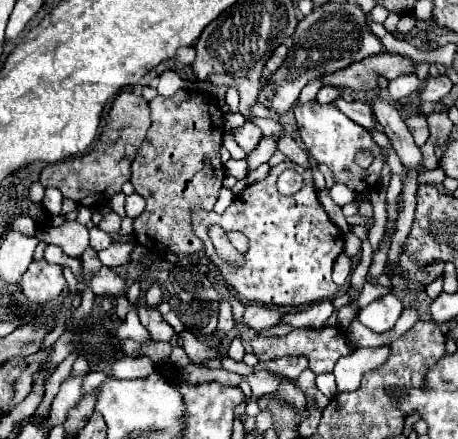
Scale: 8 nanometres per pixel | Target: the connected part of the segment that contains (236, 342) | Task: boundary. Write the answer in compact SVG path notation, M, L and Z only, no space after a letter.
M236 336L232 342L230 342L230 346L228 346L228 352L226 352L226 356L228 358L232 358L232 360L242 360L244 358L245 350L242 344L242 338L240 336Z

